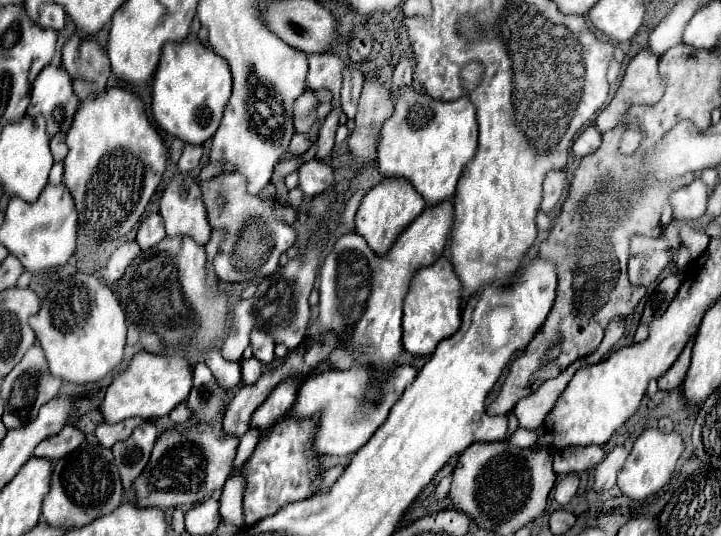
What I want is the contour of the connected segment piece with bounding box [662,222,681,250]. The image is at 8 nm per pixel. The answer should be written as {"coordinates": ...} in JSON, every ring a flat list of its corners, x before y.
{"coordinates":[[671,222,667,228,663,230,662,237,667,238,668,246,669,248,673,248,673,250,675,250,675,248,679,248,681,245,679,233,674,222]]}

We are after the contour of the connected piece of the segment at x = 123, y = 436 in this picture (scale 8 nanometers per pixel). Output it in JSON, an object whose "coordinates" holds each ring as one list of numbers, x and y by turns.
{"coordinates":[[133,418,133,420,123,420,121,424,107,424,107,422,101,422,97,428,95,428,95,438,97,442,103,446,103,448,111,448,113,444,121,442,121,440,127,440,133,432,135,426,139,426,143,420,141,418]]}

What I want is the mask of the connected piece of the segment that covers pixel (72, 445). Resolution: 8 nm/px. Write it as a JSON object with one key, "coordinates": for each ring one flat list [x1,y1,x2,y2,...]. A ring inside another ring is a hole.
{"coordinates":[[65,426,57,436,51,436,43,440,35,450,35,458,47,458,47,460,59,460,61,456,67,456,83,442,83,434,75,426]]}

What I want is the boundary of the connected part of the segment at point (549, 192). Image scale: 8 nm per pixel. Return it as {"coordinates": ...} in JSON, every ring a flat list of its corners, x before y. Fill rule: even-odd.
{"coordinates":[[563,170,549,172,545,176,545,180,543,180,543,202,541,202,543,212,553,210,553,206,559,202,563,188,565,188,565,182,567,182,567,176]]}

